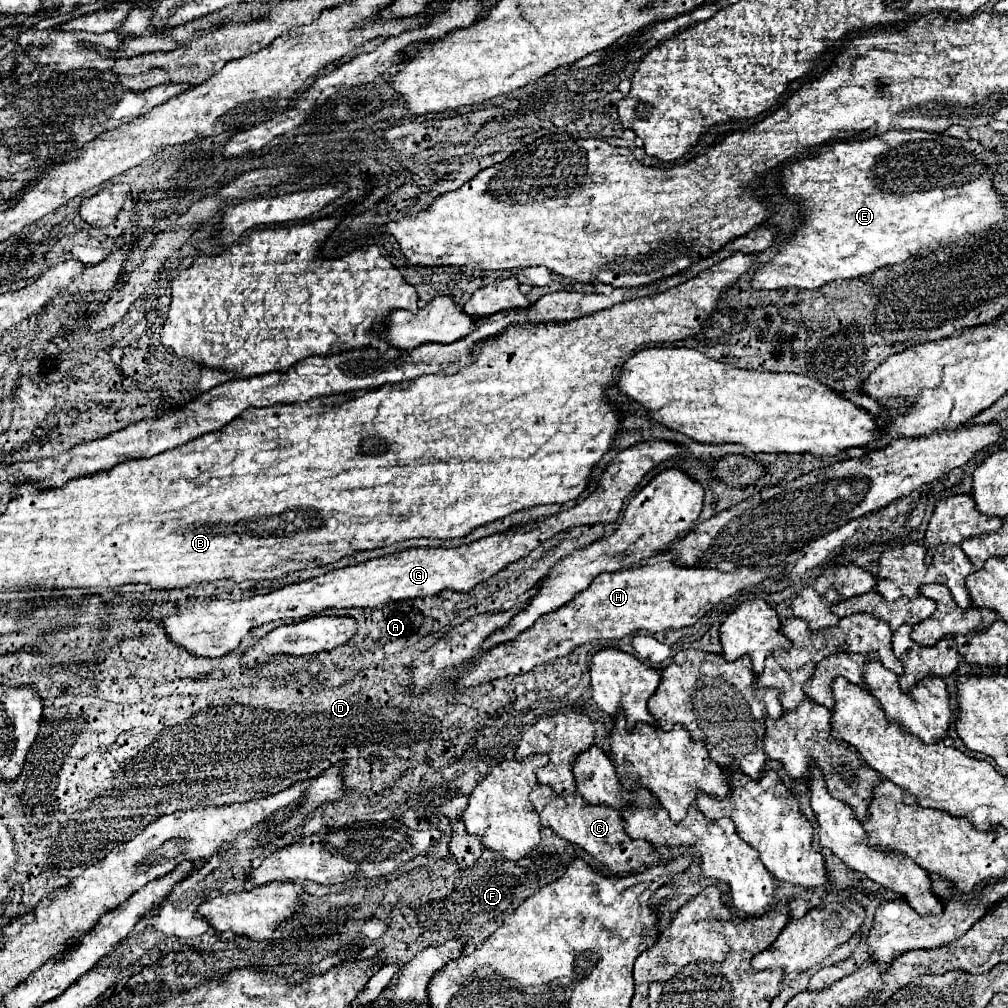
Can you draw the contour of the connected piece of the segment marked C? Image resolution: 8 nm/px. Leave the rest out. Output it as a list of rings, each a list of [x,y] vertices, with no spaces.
[[[537,784],[537,788],[529,794],[529,800],[531,800],[531,804],[535,806],[535,810],[537,810],[537,814],[541,816],[541,822],[545,824],[545,826],[549,826],[557,836],[561,836],[561,838],[565,838],[565,840],[569,840],[569,842],[573,842],[573,844],[577,844],[577,846],[581,846],[585,852],[589,852],[597,862],[601,862],[609,872],[613,872],[613,874],[621,874],[621,872],[635,872],[635,870],[639,870],[639,864],[647,864],[647,862],[653,862],[653,860],[649,860],[649,856],[651,854],[655,854],[655,852],[651,852],[651,850],[655,850],[651,844],[647,844],[645,840],[631,840],[625,832],[623,832],[623,820],[621,820],[621,814],[617,812],[617,810],[613,810],[613,808],[603,808],[603,806],[591,806],[591,804],[587,804],[587,802],[583,802],[583,798],[575,792],[575,794],[569,794],[569,796],[557,796],[549,786],[543,786],[543,784]]]

